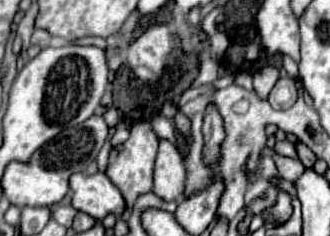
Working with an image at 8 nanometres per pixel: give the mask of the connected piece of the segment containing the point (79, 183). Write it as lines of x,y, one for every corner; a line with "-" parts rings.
101,171
95,175
73,173
69,177
69,189
73,193
71,205
95,219
103,219
107,213
121,215
125,209
123,195

